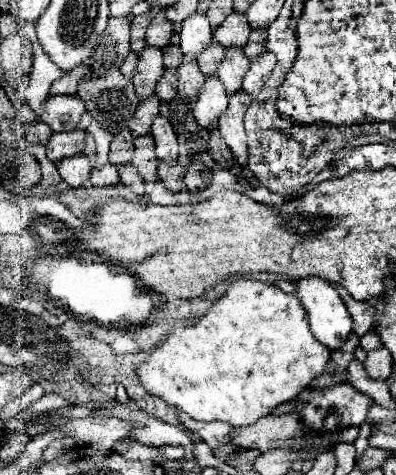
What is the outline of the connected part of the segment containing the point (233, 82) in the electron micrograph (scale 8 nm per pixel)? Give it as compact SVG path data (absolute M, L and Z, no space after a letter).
M227 48L225 50L225 58L217 70L217 78L223 82L229 96L235 94L237 90L241 90L241 82L243 82L243 76L245 76L249 64L251 62L243 54L241 48Z

